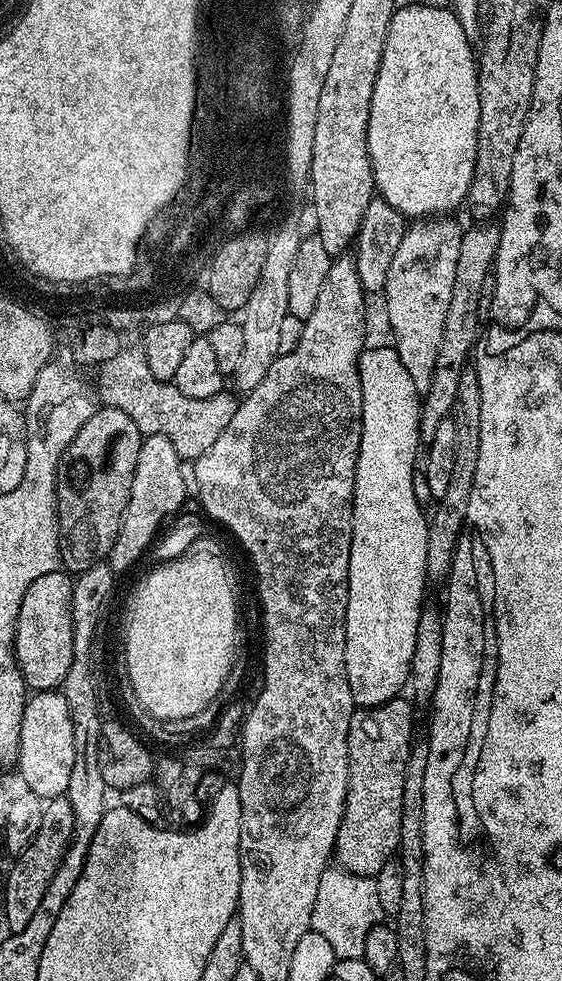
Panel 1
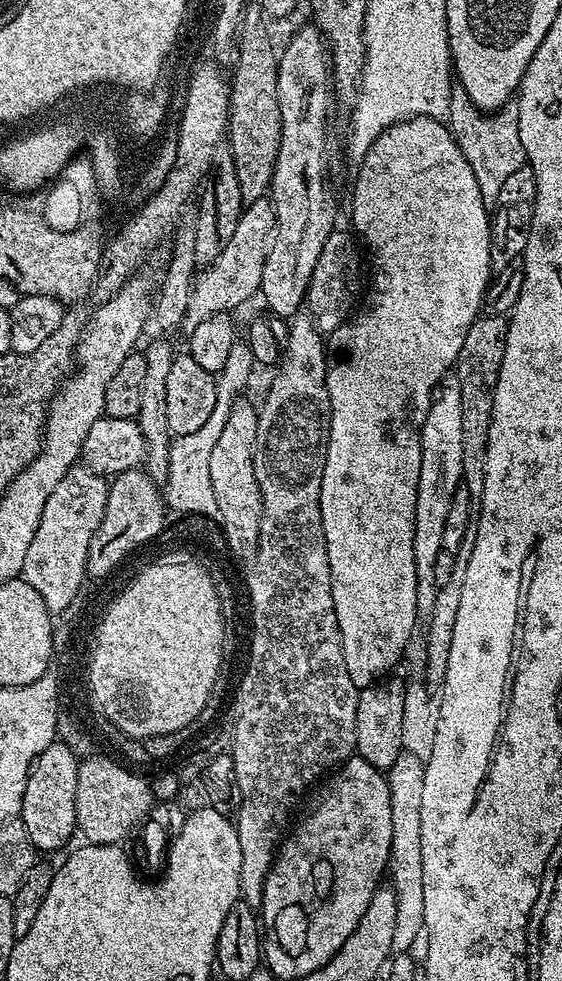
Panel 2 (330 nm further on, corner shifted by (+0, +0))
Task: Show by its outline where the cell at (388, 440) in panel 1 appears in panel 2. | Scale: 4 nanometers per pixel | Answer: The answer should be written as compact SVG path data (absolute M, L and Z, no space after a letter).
M415 116L413 120L403 120L401 124L390 126L382 133L374 142L374 146L370 146L370 150L364 159L364 165L360 167L360 171L355 173L354 180L356 185L352 188L352 224L355 235L359 237L365 245L369 244L373 248L372 264L376 267L376 273L372 276L372 289L368 292L368 301L359 305L358 311L342 326L338 326L338 330L327 333L326 336L326 351L328 353L328 377L326 378L326 386L330 394L330 430L328 431L328 453L326 454L326 462L324 463L324 473L322 474L322 494L320 495L320 509L322 510L322 530L326 538L326 550L330 558L330 578L332 579L332 593L334 594L334 610L338 614L338 630L342 638L342 654L346 658L346 671L350 674L350 682L354 682L354 686L359 690L361 688L368 688L387 677L388 672L400 660L400 655L408 648L408 643L412 640L412 631L416 628L416 619L418 619L418 574L416 573L416 563L414 562L414 506L416 505L416 495L418 494L418 474L420 473L420 463L422 462L422 454L420 453L420 431L426 422L426 414L432 405L432 397L438 387L443 381L444 377L449 375L455 369L456 359L462 350L462 342L466 342L466 334L470 330L470 326L476 321L477 316L481 315L484 306L484 295L488 289L488 282L494 275L492 266L492 259L490 258L490 242L492 241L492 221L490 219L489 205L484 203L482 198L482 190L478 190L478 178L474 170L470 170L470 162L466 162L466 154L462 154L462 150L458 146L458 142L452 137L452 129L448 127L443 119L433 118L431 116Z

